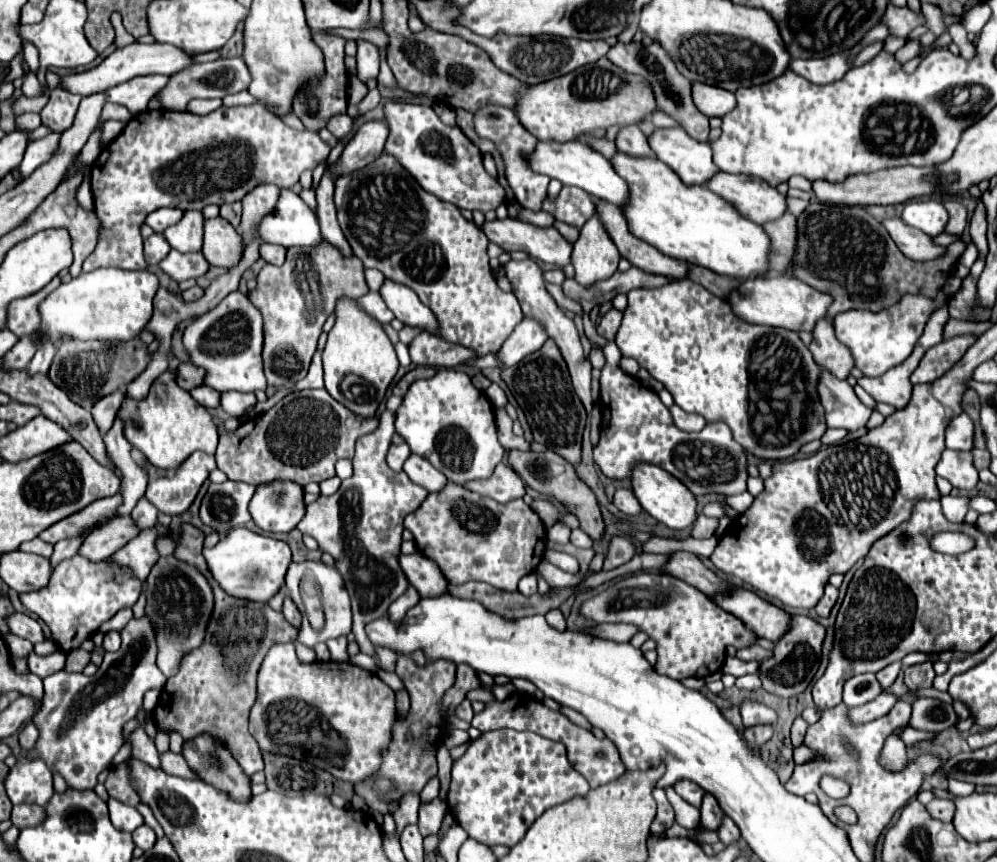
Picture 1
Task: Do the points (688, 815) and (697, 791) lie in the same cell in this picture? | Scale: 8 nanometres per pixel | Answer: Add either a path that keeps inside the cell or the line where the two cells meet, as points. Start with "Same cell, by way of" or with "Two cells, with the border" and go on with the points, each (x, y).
Two cells, with the border (674, 787), (675, 792), (683, 800), (685, 800), (685, 802), (688, 802), (691, 806), (695, 806), (695, 808), (700, 809)

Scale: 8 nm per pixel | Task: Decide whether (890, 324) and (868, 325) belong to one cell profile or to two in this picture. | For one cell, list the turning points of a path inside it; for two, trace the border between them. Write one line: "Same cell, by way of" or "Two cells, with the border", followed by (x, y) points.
Same cell, by way of (875, 321)

